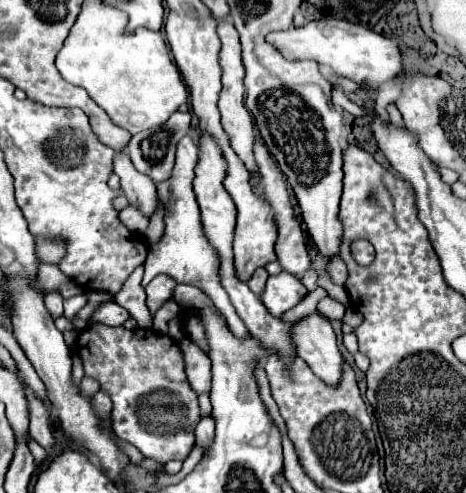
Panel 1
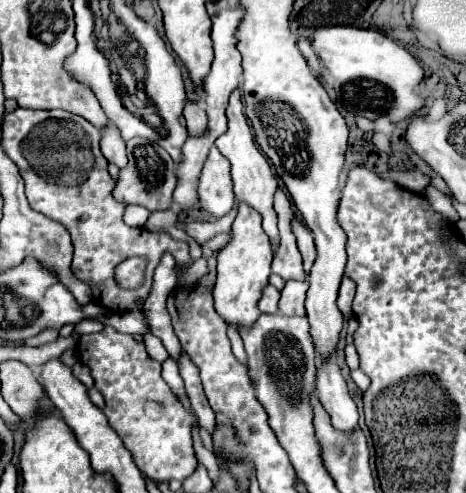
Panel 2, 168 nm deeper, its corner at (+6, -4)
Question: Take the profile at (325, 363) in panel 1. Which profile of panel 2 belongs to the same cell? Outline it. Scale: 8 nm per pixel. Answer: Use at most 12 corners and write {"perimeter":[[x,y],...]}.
{"perimeter":[[318,361],[318,399],[332,425],[358,429],[358,409],[334,361]]}

